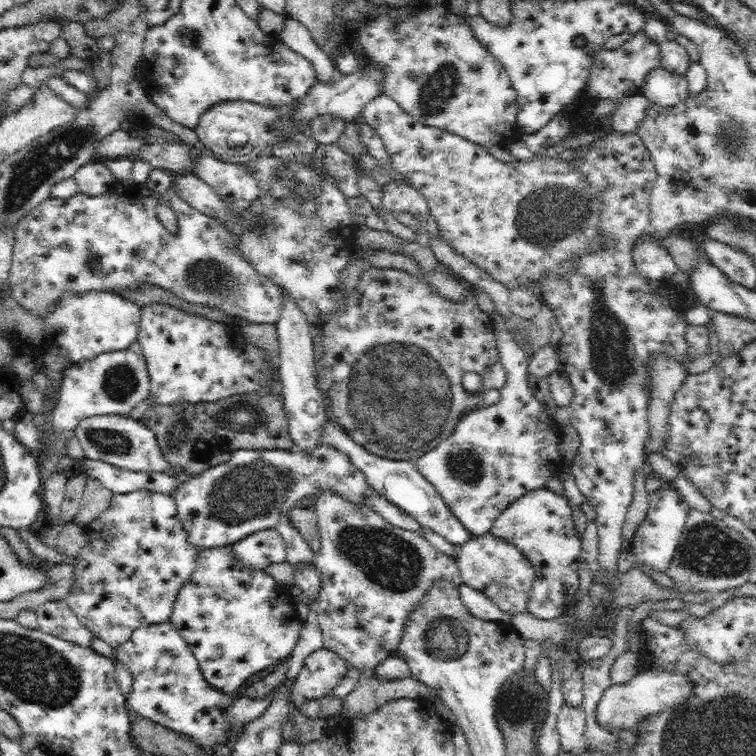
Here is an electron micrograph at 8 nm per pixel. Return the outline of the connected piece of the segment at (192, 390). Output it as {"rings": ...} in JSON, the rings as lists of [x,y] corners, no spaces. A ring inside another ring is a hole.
{"rings":[[[160,303],[141,307],[140,326],[137,341],[147,363],[150,377],[150,395],[154,405],[171,405],[176,403],[196,404],[216,402],[217,400],[262,390],[268,382],[272,369],[268,369],[267,360],[263,359],[260,349],[246,342],[244,335],[236,336],[235,328],[224,323],[212,322],[208,317],[188,314],[184,310]]]}

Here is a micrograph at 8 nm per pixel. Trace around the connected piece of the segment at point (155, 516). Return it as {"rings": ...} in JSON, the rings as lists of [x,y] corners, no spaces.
{"rings":[[[146,489],[135,490],[128,494],[113,493],[108,508],[104,509],[104,512],[87,525],[85,529],[88,535],[88,544],[84,546],[77,557],[78,563],[74,565],[74,579],[76,580],[74,580],[72,592],[70,592],[70,595],[66,599],[68,607],[78,617],[80,625],[86,626],[94,637],[102,639],[114,649],[116,646],[120,646],[120,644],[124,644],[130,640],[137,629],[167,622],[170,619],[180,590],[192,578],[192,574],[196,570],[196,563],[198,562],[198,558],[200,558],[199,554],[201,552],[189,541],[187,532],[183,529],[183,522],[180,520],[173,495],[152,492]]]}

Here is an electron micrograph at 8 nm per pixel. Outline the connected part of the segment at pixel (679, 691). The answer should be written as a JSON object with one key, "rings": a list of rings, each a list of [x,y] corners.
{"rings":[[[643,665],[636,676],[624,684],[611,684],[598,704],[598,723],[606,726],[615,735],[628,729],[634,729],[649,715],[662,713],[668,707],[673,708],[688,699],[692,692],[692,681],[686,673],[672,673],[656,665],[651,669]]]}

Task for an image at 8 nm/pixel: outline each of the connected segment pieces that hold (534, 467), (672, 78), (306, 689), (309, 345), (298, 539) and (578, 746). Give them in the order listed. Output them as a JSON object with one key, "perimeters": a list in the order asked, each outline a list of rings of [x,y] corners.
{"perimeters":[[[[493,312],[491,318],[498,357],[507,374],[506,384],[499,389],[500,398],[490,406],[478,408],[464,415],[458,421],[454,432],[438,446],[418,457],[416,464],[420,474],[436,487],[456,518],[474,537],[488,533],[494,520],[506,506],[510,506],[512,502],[516,502],[516,499],[522,498],[524,494],[532,490],[546,487],[546,482],[556,477],[565,467],[559,453],[559,430],[554,425],[552,416],[546,414],[539,399],[528,387],[527,366],[529,362],[526,353],[519,347],[512,333],[505,329],[502,316]]],[[[661,66],[646,74],[641,93],[652,103],[666,108],[681,104],[690,94],[685,76],[672,74]]],[[[322,647],[308,655],[302,670],[292,684],[292,708],[333,693],[333,688],[346,676],[349,664],[334,651]]],[[[282,289],[280,316],[275,325],[279,340],[278,373],[282,385],[284,410],[289,422],[289,435],[294,449],[310,452],[310,450],[316,450],[316,446],[320,445],[318,438],[322,436],[324,422],[328,418],[324,413],[324,397],[320,394],[320,389],[314,385],[316,366],[311,328],[306,315],[285,289]]],[[[286,513],[276,526],[277,531],[286,545],[286,562],[293,564],[294,568],[306,568],[310,563],[314,564],[313,550],[304,540],[304,537],[290,523],[290,517]]],[[[566,702],[562,706],[556,723],[560,733],[561,750],[576,754],[586,751],[586,741],[584,741],[585,716],[582,708],[572,707]]]]}

